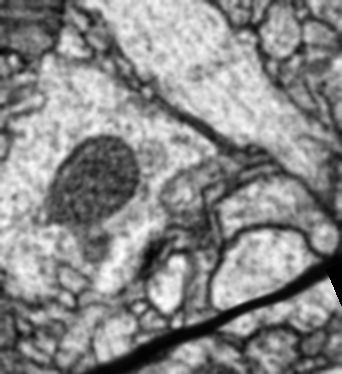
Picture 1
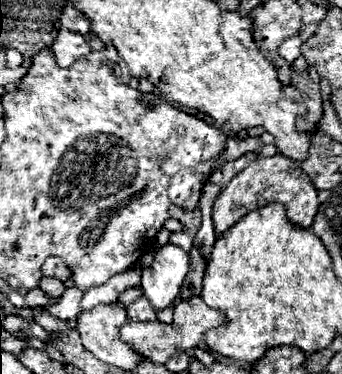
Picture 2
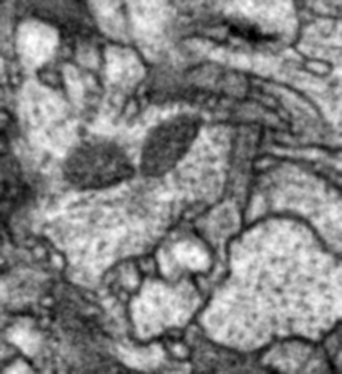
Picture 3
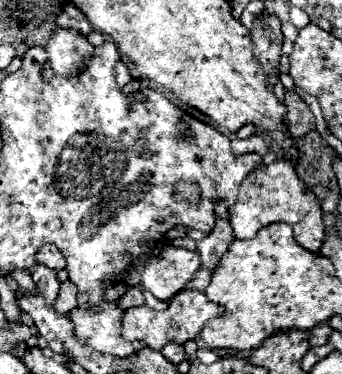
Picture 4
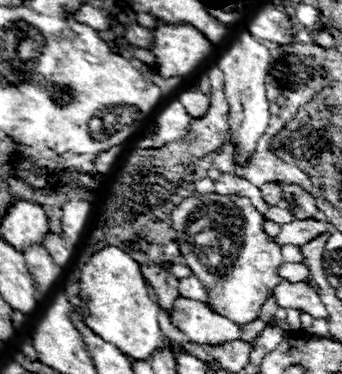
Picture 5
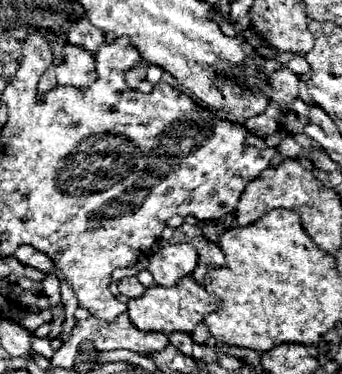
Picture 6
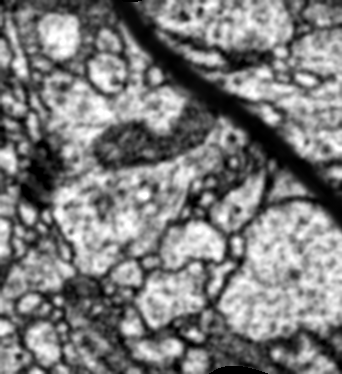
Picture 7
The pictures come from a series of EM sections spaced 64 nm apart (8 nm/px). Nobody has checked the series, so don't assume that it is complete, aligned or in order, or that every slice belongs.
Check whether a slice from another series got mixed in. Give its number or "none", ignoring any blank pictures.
5

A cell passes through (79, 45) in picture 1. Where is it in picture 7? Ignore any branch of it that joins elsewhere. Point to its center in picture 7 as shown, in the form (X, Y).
(107, 71)

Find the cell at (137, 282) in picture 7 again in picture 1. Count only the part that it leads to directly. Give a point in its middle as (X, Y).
(151, 320)

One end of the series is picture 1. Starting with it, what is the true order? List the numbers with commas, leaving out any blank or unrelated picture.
1, 2, 4, 6, 3, 7

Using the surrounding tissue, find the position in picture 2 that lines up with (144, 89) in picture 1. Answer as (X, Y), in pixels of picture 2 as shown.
(140, 87)

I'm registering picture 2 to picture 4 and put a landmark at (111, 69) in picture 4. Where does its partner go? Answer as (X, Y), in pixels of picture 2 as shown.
(114, 68)

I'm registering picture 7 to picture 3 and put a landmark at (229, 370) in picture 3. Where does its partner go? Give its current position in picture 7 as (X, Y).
(244, 358)

